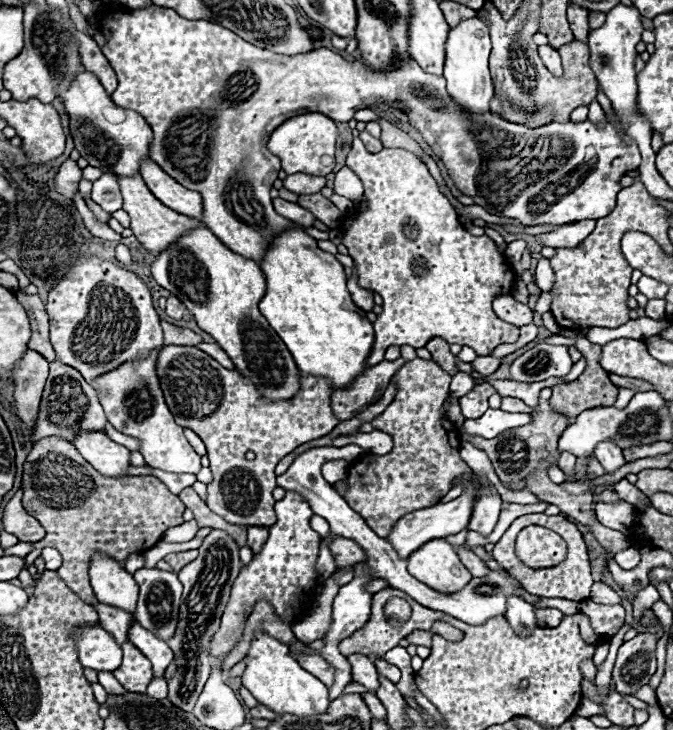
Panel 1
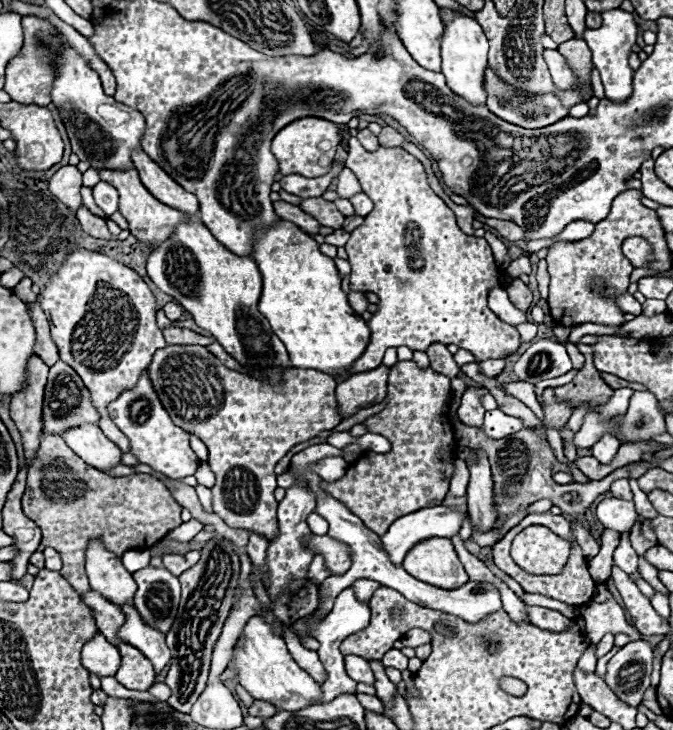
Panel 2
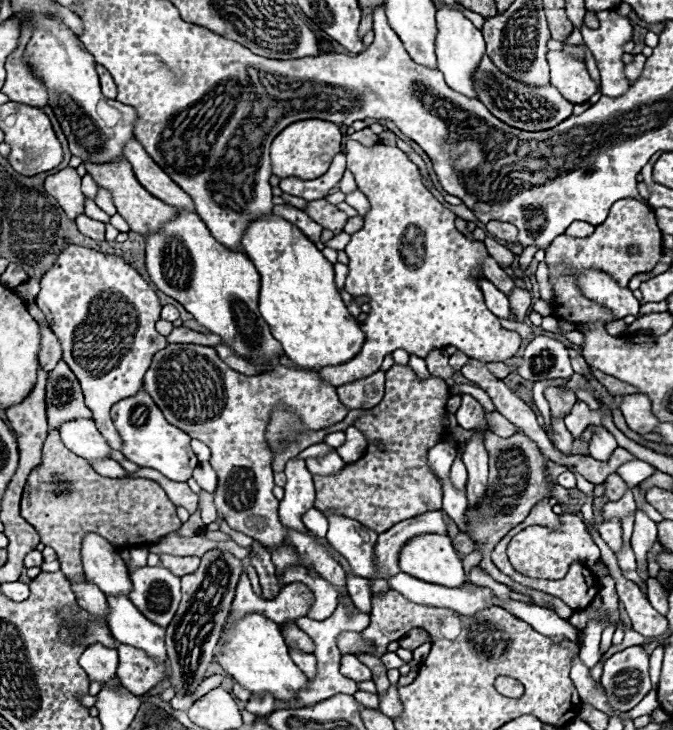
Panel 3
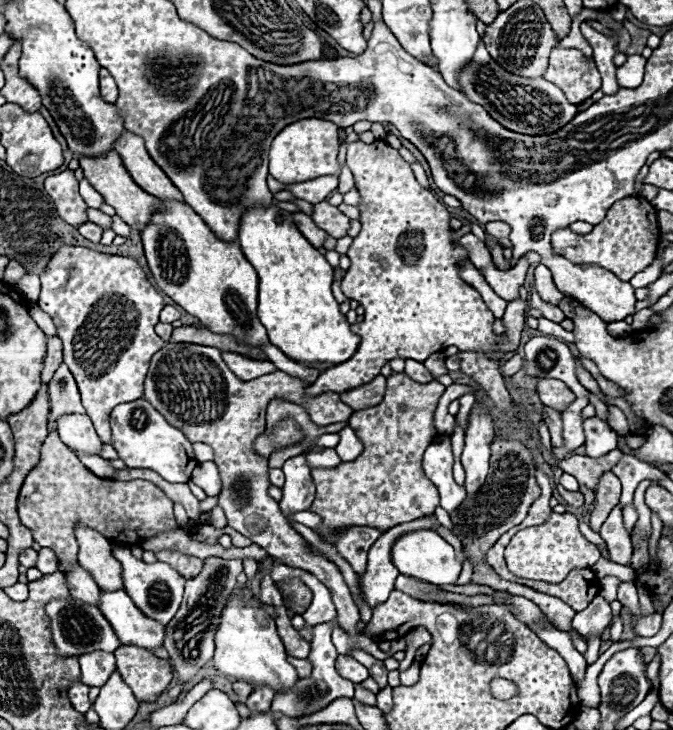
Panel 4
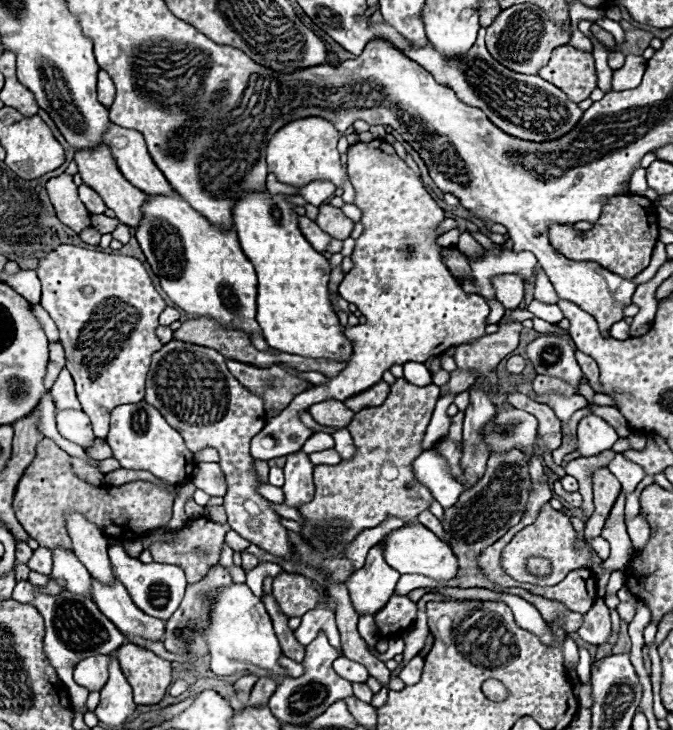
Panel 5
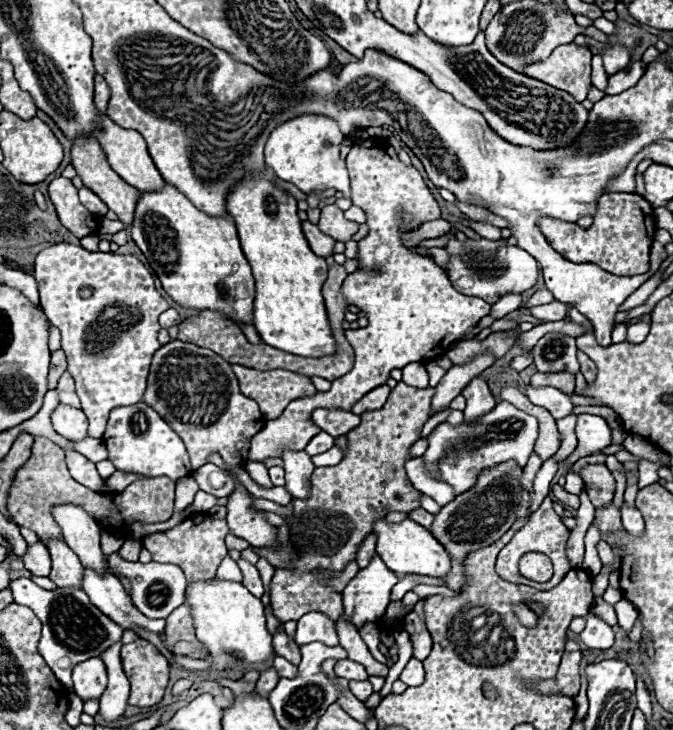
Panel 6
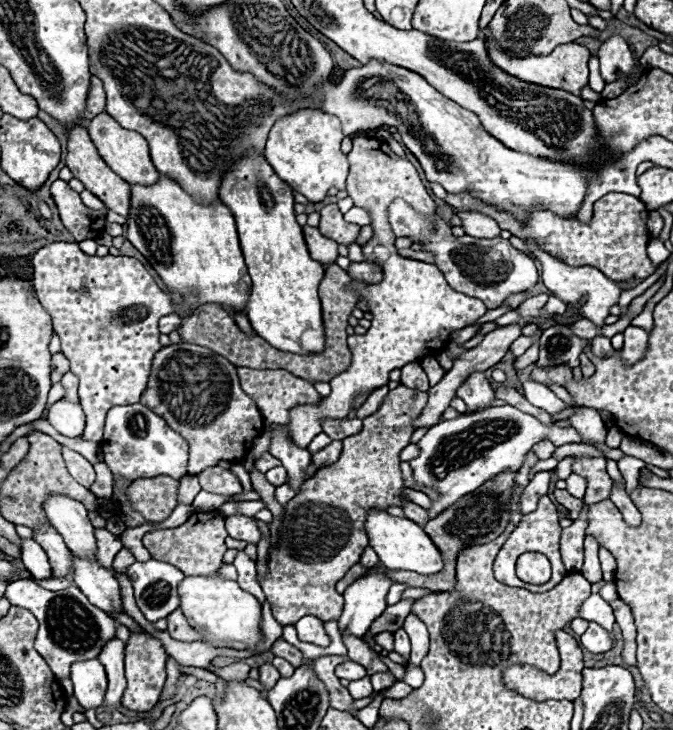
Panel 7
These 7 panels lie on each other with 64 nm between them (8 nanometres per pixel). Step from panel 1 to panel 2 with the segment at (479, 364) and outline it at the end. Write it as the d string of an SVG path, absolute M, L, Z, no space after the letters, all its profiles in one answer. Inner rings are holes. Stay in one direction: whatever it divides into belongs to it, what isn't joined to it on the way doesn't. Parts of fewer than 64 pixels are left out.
M486 360L484 364L482 364L482 370L484 370L484 374L486 376L490 376L490 378L494 378L494 376L500 376L502 372L504 372L504 360Z

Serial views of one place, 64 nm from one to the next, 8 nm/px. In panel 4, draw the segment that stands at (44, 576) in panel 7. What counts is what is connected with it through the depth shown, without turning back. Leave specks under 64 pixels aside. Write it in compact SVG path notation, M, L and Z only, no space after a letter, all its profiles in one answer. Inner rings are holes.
M42 548L38 552L38 560L36 560L34 568L38 568L42 574L52 574L52 572L56 572L56 566L58 566L56 554L50 548Z

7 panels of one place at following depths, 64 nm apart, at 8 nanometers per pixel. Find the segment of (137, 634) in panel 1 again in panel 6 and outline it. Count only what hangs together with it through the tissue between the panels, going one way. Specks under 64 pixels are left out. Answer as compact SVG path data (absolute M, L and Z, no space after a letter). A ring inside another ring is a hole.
M84 568L82 590L96 608L118 622L124 630L140 626L156 634L164 632L164 620L148 620L144 614L140 614L114 574L98 574L92 568Z

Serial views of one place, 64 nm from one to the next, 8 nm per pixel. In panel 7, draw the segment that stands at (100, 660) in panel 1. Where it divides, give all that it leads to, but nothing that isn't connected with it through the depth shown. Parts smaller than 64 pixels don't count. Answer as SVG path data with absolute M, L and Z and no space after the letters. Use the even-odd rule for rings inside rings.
M96 658L72 664L70 678L74 682L74 696L86 710L88 708L96 710L104 706L106 672L104 672L104 666Z

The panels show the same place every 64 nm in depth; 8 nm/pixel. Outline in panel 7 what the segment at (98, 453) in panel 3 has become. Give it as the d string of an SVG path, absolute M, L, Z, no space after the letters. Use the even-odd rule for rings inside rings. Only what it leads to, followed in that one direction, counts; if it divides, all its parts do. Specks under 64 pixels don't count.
M64 398L48 408L46 420L62 436L68 436L68 438L80 436L84 432L84 426L86 426L86 418L84 418L84 412L82 412L80 404L72 404L72 402L64 400Z

